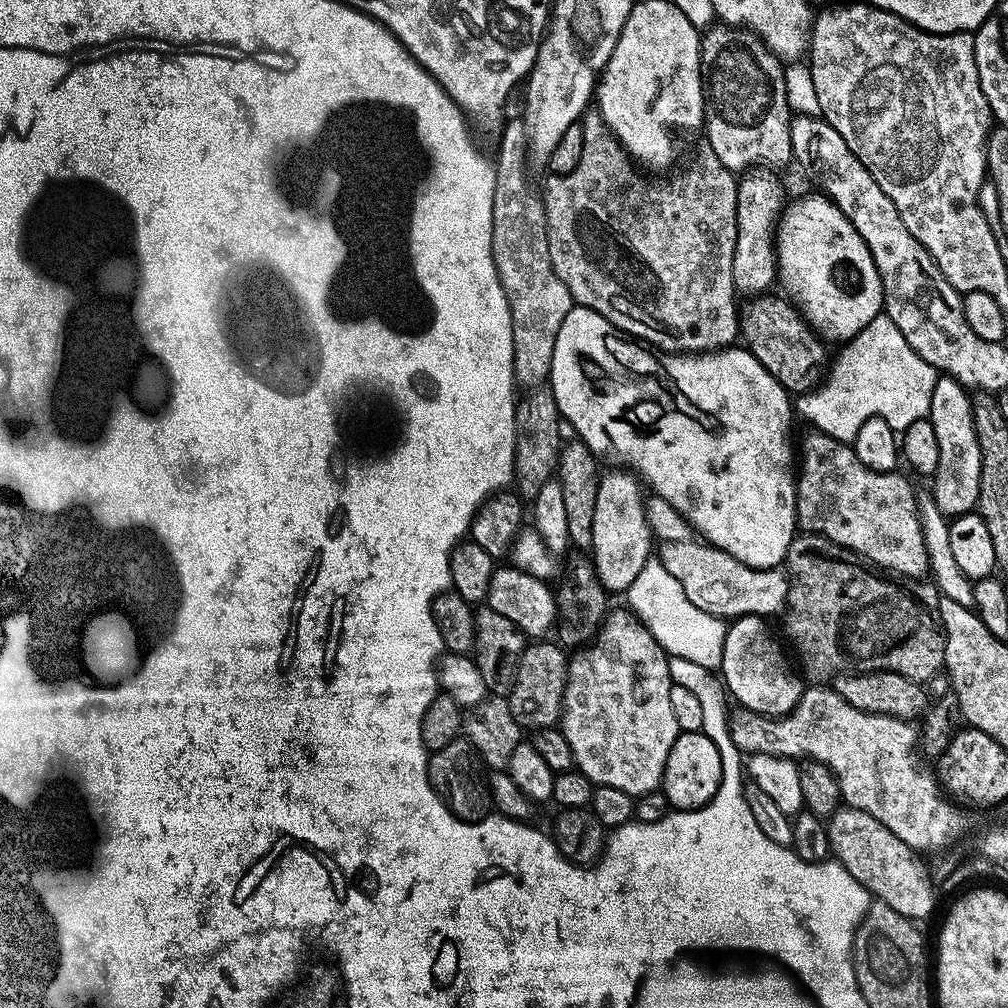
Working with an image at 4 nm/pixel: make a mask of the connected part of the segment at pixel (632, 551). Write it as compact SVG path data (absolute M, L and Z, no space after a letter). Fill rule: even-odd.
M620 471L624 472L601 475L598 502L594 505L594 542L590 549L596 577L612 594L627 593L634 578L638 578L638 570L646 566L654 552L654 537L648 524L646 495L643 492L645 489L631 471Z

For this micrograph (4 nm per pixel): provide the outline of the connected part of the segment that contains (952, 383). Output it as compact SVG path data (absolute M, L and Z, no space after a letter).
M947 374L937 375L927 414L927 419L931 420L938 434L938 470L931 481L933 484L930 495L946 518L973 511L980 503L982 458L972 413L974 400L971 395L968 397L968 392L969 389L955 377Z

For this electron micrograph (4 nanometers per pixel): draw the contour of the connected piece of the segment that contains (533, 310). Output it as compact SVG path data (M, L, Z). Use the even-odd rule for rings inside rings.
M516 118L505 126L500 136L500 149L494 155L496 186L492 211L492 257L512 308L516 379L523 387L525 384L525 389L532 390L549 379L556 330L574 306L574 301L562 278L554 274L554 266L550 262L544 197L528 185L528 176L524 173L527 143L528 129L524 127L523 119Z

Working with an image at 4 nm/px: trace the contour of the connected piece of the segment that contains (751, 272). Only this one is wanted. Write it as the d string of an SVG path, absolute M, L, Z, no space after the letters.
M753 166L738 180L738 234L734 246L734 286L737 293L752 298L769 291L772 283L778 280L778 257L774 231L781 212L786 207L783 200L784 188L775 171L763 166Z

